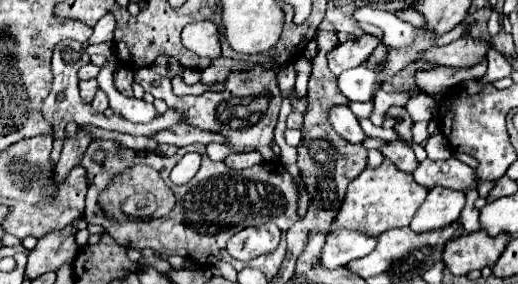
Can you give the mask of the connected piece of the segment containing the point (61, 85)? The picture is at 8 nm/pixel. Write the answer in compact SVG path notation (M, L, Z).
M66 40L62 44L58 44L54 48L54 68L52 68L52 74L54 74L54 88L50 90L48 98L44 100L42 104L42 116L46 122L52 124L54 128L54 141L53 149L51 151L51 160L54 168L56 167L62 146L64 146L64 140L66 140L66 134L64 134L64 128L68 122L76 122L76 124L94 124L94 126L100 126L100 128L106 128L106 130L118 130L118 132L126 132L126 134L132 134L132 136L154 136L158 134L160 130L166 130L166 128L172 128L172 126L180 126L180 124L186 124L182 118L182 114L178 114L178 110L166 110L160 118L154 118L150 124L132 124L128 120L122 120L118 116L112 116L112 118L106 118L106 116L100 116L92 110L92 106L84 104L82 98L80 98L80 90L78 90L78 70L82 66L86 66L90 62L90 56L86 54L84 46L80 42L72 42L72 40Z

